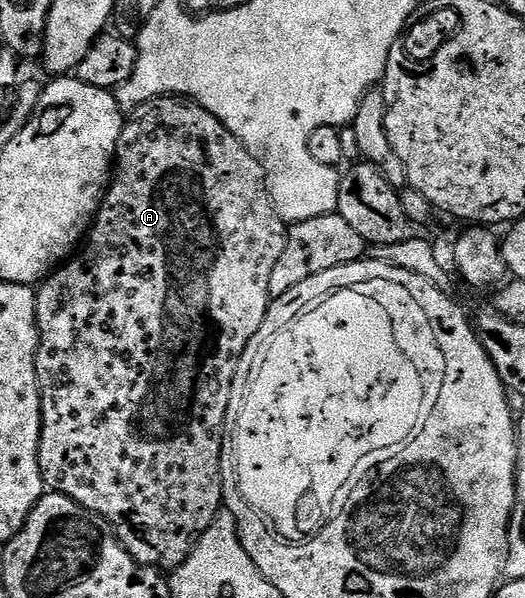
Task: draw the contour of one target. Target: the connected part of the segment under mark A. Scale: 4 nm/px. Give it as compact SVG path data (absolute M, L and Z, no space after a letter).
M160 97L142 103L137 110L130 112L115 157L117 170L108 186L103 206L91 224L87 248L85 243L74 258L52 271L35 291L35 324L39 327L35 368L43 414L39 464L44 484L52 492L69 496L86 511L110 523L123 548L138 563L144 567L174 569L191 556L191 550L205 529L213 525L223 507L221 457L226 411L240 374L239 361L250 338L261 329L261 321L265 321L267 307L272 301L269 277L273 277L273 265L277 265L277 257L281 257L285 249L288 224L275 212L267 188L267 173L257 157L253 157L253 153L249 153L249 149L245 149L245 145L241 145L241 141L237 141L237 137L213 117L213 113L190 99Z

